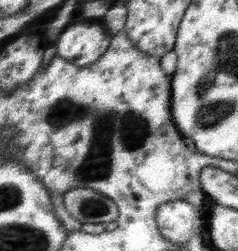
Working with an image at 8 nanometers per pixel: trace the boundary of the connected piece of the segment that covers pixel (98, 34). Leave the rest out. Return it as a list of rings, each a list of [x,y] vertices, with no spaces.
[[[99,19],[73,21],[56,37],[57,55],[78,67],[86,67],[105,54],[111,39]]]

